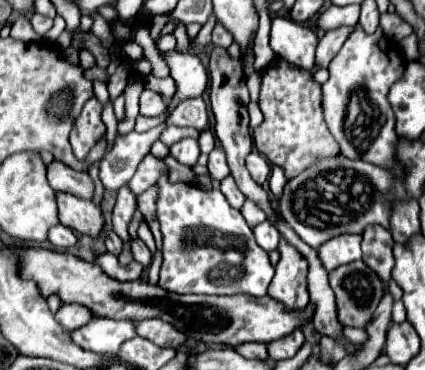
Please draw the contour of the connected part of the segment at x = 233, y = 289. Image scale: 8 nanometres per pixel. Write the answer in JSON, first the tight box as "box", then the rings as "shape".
{"box":[155,173,273,297],"shape":[[[161,173],[155,187],[159,189],[157,195],[157,221],[163,233],[163,263],[159,285],[167,291],[189,295],[189,293],[203,293],[203,295],[235,295],[247,293],[261,297],[267,293],[267,285],[273,279],[273,265],[269,263],[267,251],[263,251],[253,237],[251,227],[245,223],[243,215],[225,201],[225,195],[215,189],[201,189],[195,183],[171,183],[167,173]]]}

